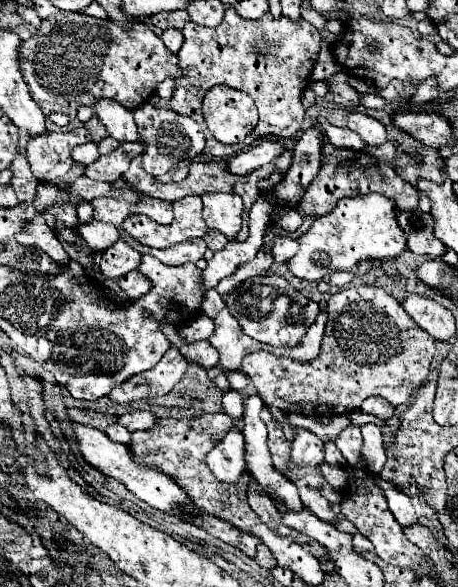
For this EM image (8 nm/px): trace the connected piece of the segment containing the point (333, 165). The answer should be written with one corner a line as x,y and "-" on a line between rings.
325,141
323,143
321,169
319,169
317,177
313,179
313,183
307,187
297,211
299,211
299,215
303,219
305,217
317,219
317,217
329,213
341,197
353,197
353,195
365,195
365,193
381,193
381,195
393,199
397,211
413,211
413,209
417,209
419,197
421,197
421,193
415,187
405,183
395,173
393,165
369,157
365,151
339,149
339,147
333,147
329,141

